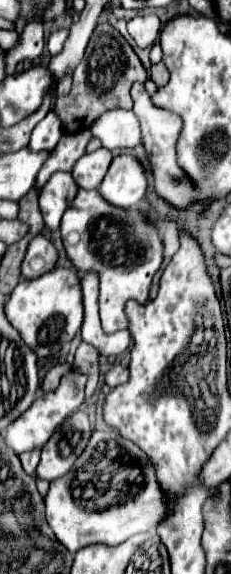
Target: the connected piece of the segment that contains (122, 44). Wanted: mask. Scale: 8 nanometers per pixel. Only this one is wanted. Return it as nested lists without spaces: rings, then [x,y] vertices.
[[[99,22],[95,28],[95,34],[91,34],[91,42],[87,44],[83,62],[73,72],[73,86],[67,96],[57,96],[55,100],[55,112],[63,122],[65,132],[75,134],[79,130],[87,130],[91,122],[105,110],[111,108],[131,108],[131,84],[133,82],[145,82],[147,70],[129,46],[129,42],[109,24]]]

